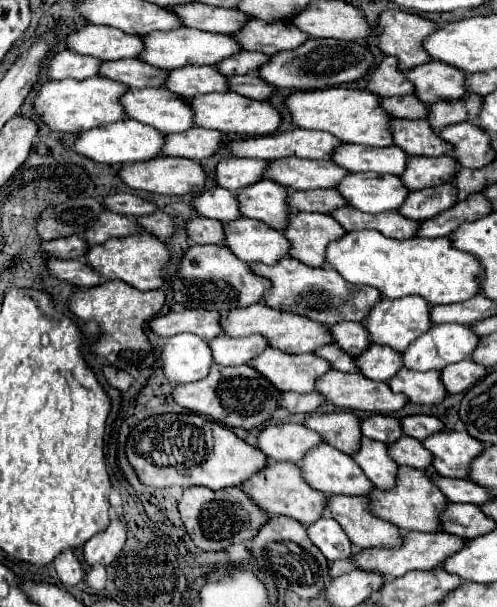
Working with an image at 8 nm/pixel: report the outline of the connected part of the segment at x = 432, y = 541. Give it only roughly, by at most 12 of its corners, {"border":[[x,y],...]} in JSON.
{"border":[[407,531],[399,549],[365,549],[359,569],[401,577],[437,569],[467,539]]}

